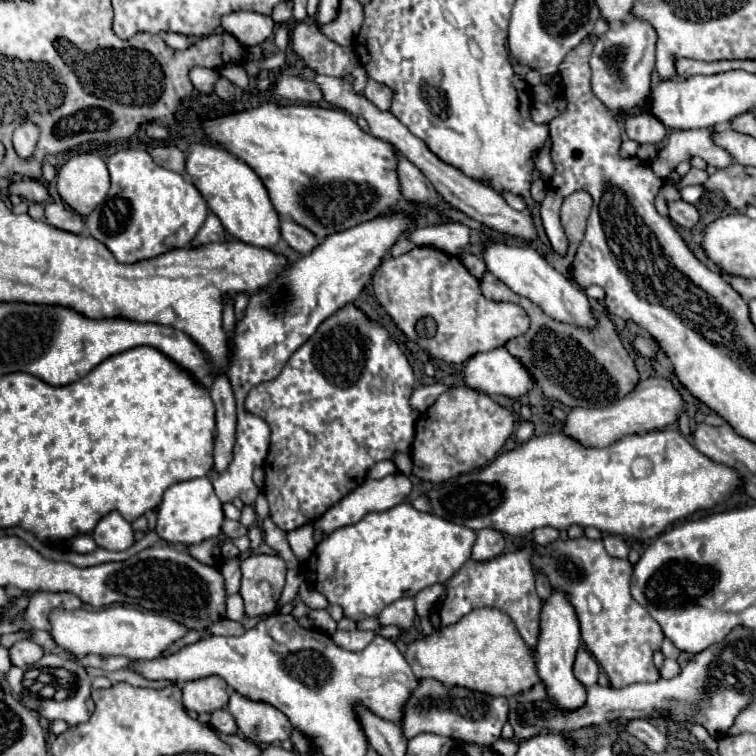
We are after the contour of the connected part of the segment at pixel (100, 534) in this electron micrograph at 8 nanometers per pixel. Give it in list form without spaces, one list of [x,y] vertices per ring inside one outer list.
[[[111,512],[99,520],[93,530],[93,540],[105,550],[127,550],[135,542],[135,532],[131,522],[127,522],[119,512]]]

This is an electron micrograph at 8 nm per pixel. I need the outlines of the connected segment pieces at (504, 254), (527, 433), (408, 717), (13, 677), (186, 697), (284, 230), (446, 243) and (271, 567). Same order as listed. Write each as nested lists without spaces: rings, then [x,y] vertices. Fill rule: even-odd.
[[[491,244],[485,248],[485,264],[491,274],[495,274],[501,282],[505,282],[515,294],[529,298],[533,304],[537,304],[547,316],[551,316],[557,322],[565,322],[583,330],[595,330],[597,318],[593,316],[593,308],[589,304],[589,298],[583,290],[579,290],[575,284],[571,284],[561,272],[557,272],[551,264],[547,264],[545,258],[541,258],[533,248],[529,246],[509,246],[509,244]]]
[[[520,422],[518,423],[514,432],[515,441],[519,445],[531,439],[534,435],[534,424],[531,422]]]
[[[421,680],[413,696],[409,698],[409,704],[405,706],[405,718],[401,722],[401,728],[407,738],[431,732],[463,742],[493,746],[493,742],[501,736],[501,728],[505,722],[507,698],[489,696],[461,686],[445,686],[437,680]]]
[[[63,660],[63,668],[67,668],[71,674],[77,674],[77,690],[67,696],[65,700],[57,702],[57,700],[45,700],[45,698],[33,698],[23,690],[23,674],[27,668],[17,668],[13,666],[7,674],[7,682],[13,690],[13,696],[17,696],[27,708],[39,712],[41,716],[45,716],[49,722],[53,720],[65,720],[69,726],[75,724],[83,724],[85,720],[89,720],[91,712],[93,712],[93,700],[91,700],[91,678],[87,676],[85,668],[79,666],[73,660]]]
[[[219,676],[189,680],[181,688],[183,688],[183,706],[197,714],[215,712],[219,708],[225,708],[229,702],[229,686]]]
[[[281,222],[281,236],[287,240],[287,244],[297,250],[299,254],[309,254],[317,244],[317,236],[313,232],[309,232],[307,228],[299,226],[297,222]]]
[[[447,222],[441,226],[427,226],[427,228],[413,228],[407,234],[407,240],[417,244],[417,246],[437,246],[437,248],[445,248],[447,254],[453,256],[461,256],[463,248],[469,244],[469,228],[465,224],[459,222]]]
[[[251,554],[241,562],[241,590],[239,594],[245,600],[245,614],[247,616],[259,616],[259,614],[271,614],[277,606],[277,598],[281,596],[281,590],[285,586],[285,572],[287,566],[281,556],[273,554]]]

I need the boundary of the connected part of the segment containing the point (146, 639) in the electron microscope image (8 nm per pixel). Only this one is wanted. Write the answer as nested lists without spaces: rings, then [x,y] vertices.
[[[113,604],[103,610],[63,610],[55,608],[49,614],[49,634],[53,642],[67,650],[75,658],[83,658],[87,654],[95,654],[101,658],[109,656],[129,656],[135,660],[153,660],[157,658],[169,644],[187,634],[183,624],[173,622],[167,616],[155,614],[135,606]]]

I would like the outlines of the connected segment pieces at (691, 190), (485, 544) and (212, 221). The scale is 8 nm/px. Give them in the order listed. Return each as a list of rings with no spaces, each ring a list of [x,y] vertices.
[[[683,186],[683,188],[679,188],[679,192],[681,192],[681,198],[685,200],[685,202],[697,202],[699,198],[701,198],[701,194],[703,194],[703,186]]]
[[[485,528],[477,532],[477,540],[471,550],[471,558],[477,562],[485,562],[495,558],[497,554],[503,552],[503,536],[497,530]]]
[[[211,212],[205,220],[205,224],[201,226],[201,230],[197,232],[197,236],[193,238],[191,246],[203,246],[203,244],[211,244],[211,242],[225,242],[225,228],[221,224],[221,220]]]

